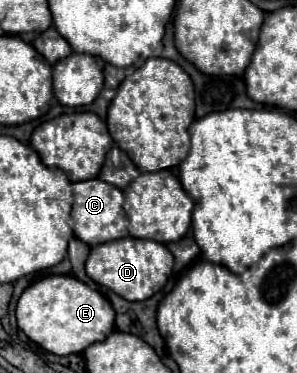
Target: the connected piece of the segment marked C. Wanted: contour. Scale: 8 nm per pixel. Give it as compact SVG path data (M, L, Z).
M100 178L82 180L72 184L72 228L76 238L86 242L88 246L98 246L110 240L128 236L128 218L122 214L124 196L120 188L102 182Z

